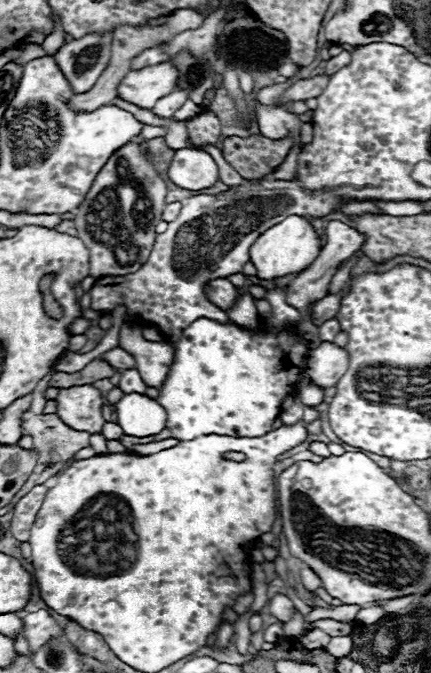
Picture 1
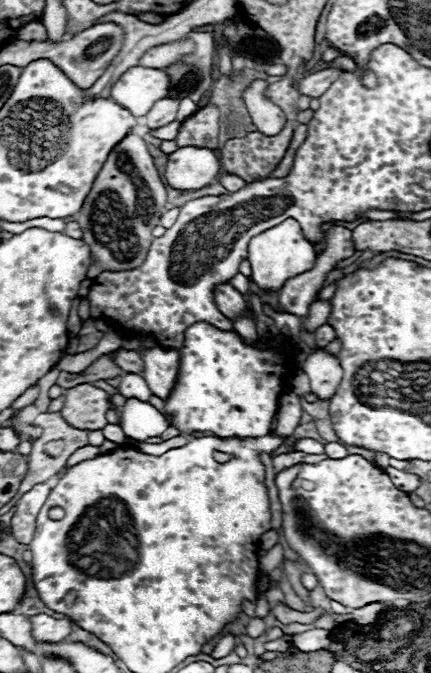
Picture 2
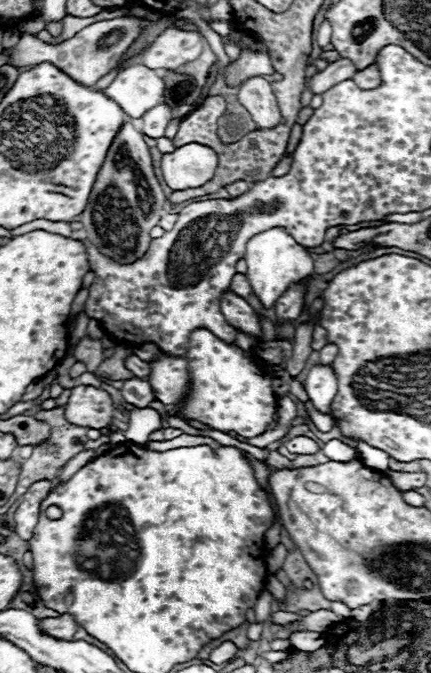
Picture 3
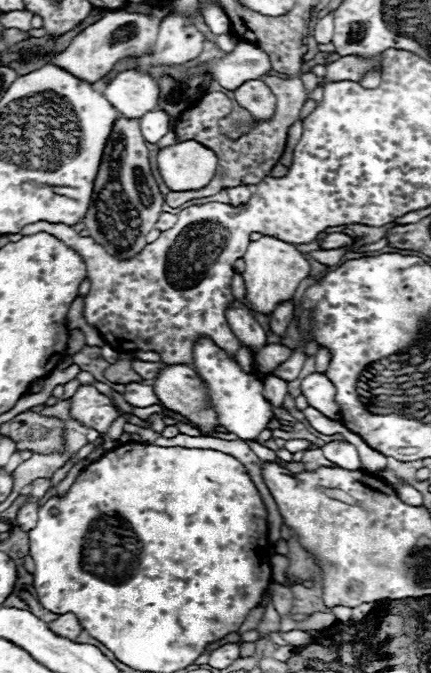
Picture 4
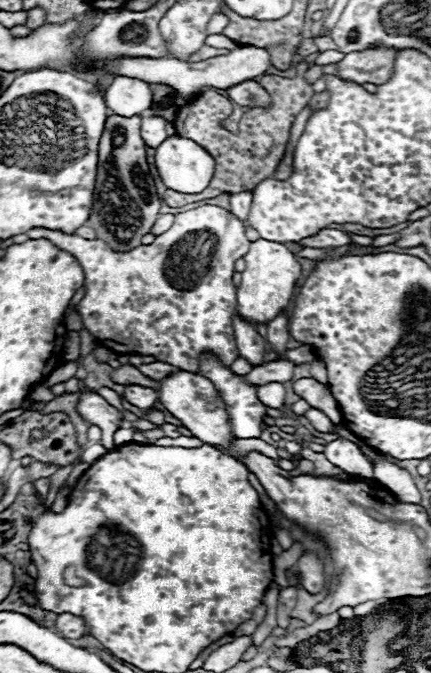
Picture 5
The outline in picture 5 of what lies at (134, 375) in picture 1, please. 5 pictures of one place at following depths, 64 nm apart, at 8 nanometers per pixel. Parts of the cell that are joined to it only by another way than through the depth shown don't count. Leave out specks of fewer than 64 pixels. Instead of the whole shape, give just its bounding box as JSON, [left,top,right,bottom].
[124,384,158,410]

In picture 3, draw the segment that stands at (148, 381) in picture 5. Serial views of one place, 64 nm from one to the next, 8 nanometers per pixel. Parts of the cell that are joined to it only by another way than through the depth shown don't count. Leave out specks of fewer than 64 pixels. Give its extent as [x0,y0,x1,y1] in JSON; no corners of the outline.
[96,346,134,380]

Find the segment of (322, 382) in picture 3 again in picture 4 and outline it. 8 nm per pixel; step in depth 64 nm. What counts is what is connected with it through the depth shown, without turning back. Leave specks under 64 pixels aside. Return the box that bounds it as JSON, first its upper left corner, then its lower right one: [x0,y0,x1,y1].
[300,374,338,406]

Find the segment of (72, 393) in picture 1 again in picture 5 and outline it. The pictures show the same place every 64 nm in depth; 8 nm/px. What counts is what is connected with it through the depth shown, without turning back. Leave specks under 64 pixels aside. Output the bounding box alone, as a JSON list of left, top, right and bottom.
[78,388,124,450]

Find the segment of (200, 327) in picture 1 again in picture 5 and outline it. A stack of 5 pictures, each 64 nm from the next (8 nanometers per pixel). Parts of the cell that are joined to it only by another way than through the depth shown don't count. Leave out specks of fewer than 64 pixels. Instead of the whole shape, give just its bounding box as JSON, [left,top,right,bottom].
[202,356,266,438]

